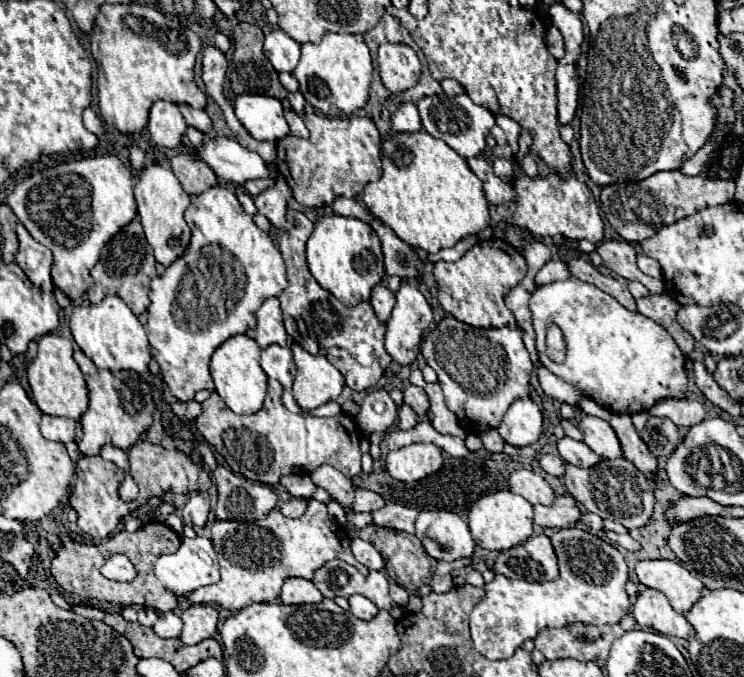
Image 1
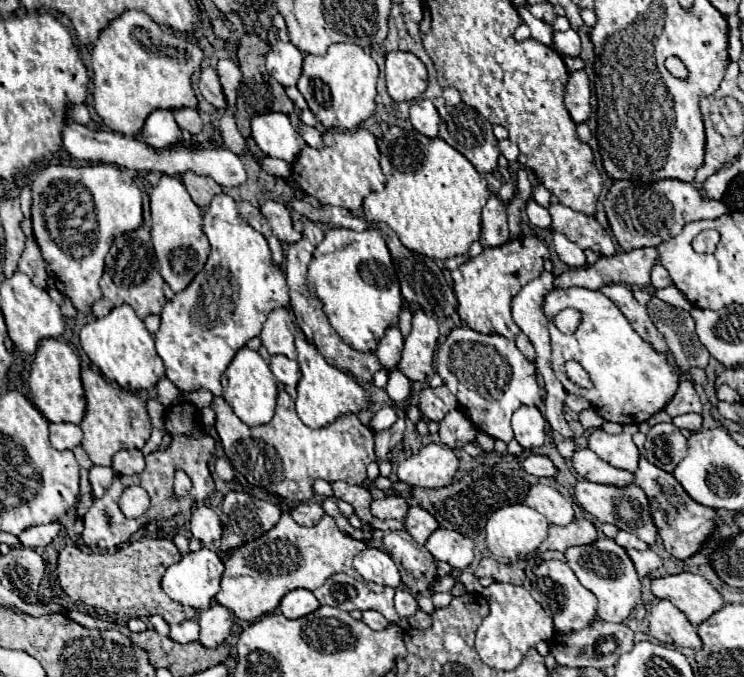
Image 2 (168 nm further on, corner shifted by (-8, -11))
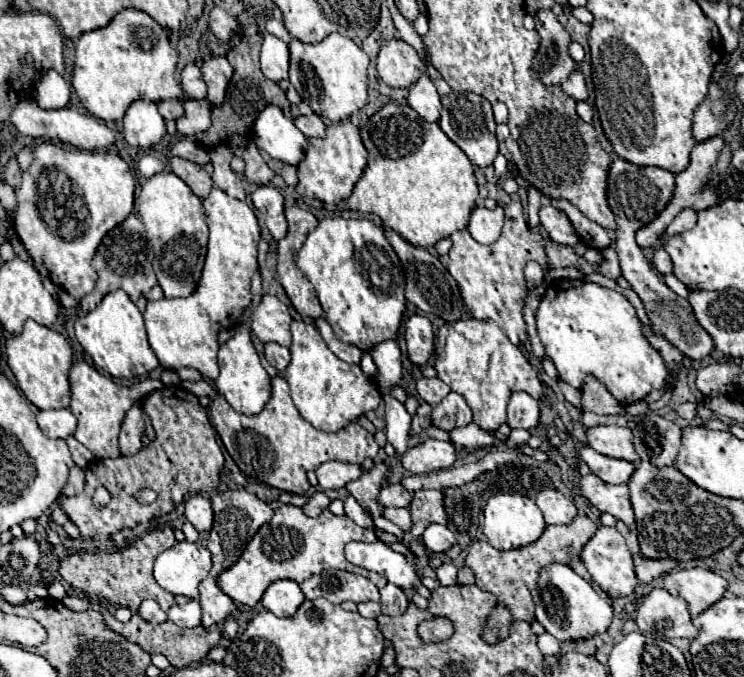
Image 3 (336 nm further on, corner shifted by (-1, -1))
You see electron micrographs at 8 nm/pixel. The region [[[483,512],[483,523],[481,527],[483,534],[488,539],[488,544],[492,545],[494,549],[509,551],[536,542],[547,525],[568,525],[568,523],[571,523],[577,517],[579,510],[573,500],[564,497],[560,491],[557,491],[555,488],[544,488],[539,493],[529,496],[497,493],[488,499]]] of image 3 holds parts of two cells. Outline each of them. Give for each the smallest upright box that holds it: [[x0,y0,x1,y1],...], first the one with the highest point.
[[532,488,579,525],[483,493,547,551]]

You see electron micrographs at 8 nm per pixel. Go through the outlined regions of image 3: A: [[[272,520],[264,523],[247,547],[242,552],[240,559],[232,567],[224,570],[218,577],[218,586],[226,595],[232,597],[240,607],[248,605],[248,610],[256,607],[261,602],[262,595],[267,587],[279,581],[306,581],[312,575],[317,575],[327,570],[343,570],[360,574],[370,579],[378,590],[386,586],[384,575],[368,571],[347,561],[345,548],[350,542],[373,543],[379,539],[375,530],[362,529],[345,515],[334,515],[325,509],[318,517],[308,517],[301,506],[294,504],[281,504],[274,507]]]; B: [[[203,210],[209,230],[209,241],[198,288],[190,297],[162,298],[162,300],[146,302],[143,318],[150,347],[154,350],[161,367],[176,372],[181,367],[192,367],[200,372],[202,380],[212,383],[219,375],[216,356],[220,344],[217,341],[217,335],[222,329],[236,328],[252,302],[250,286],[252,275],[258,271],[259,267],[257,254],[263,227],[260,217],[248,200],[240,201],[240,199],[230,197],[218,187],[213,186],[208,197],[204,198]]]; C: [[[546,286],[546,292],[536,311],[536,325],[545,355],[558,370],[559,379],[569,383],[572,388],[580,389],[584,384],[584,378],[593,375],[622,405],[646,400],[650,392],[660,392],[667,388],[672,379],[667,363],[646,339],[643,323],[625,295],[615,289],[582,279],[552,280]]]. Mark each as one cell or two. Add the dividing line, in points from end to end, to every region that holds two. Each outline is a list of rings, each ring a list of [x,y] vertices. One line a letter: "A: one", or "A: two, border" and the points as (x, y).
A: one
B: one
C: one

